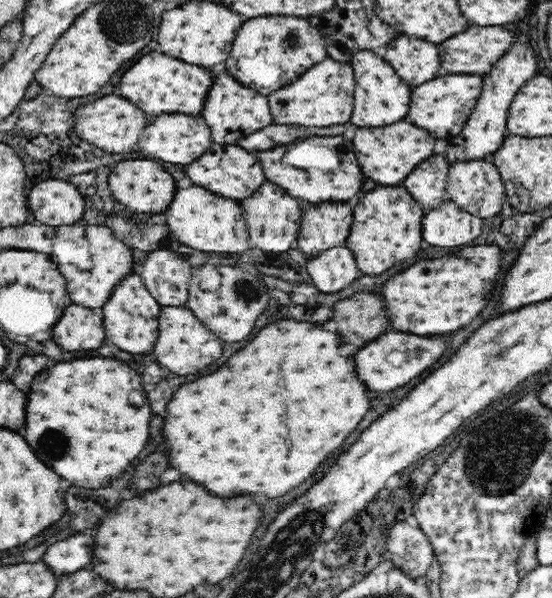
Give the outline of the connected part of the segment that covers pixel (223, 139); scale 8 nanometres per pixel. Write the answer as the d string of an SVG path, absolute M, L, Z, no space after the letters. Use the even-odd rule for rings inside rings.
M227 70L215 77L212 76L211 89L206 93L204 103L201 115L205 117L213 141L217 143L233 145L243 140L243 137L274 123L267 96L261 95L249 86L244 86Z

